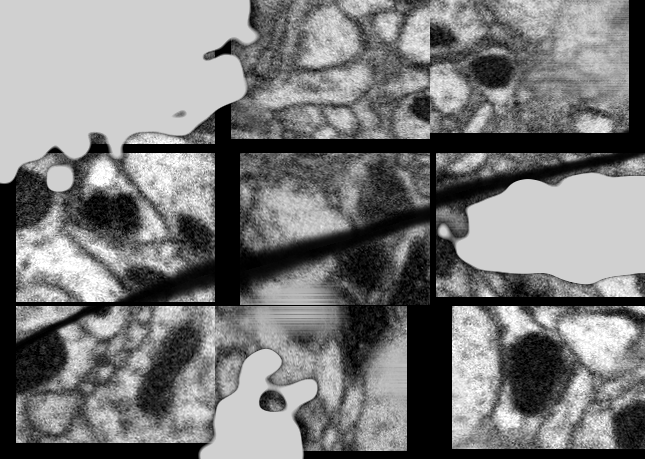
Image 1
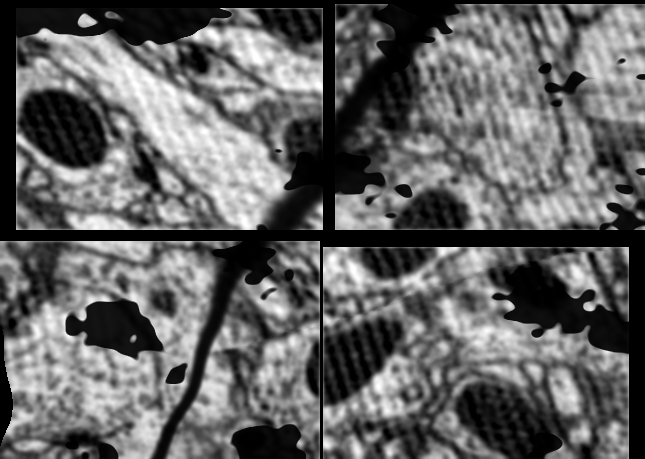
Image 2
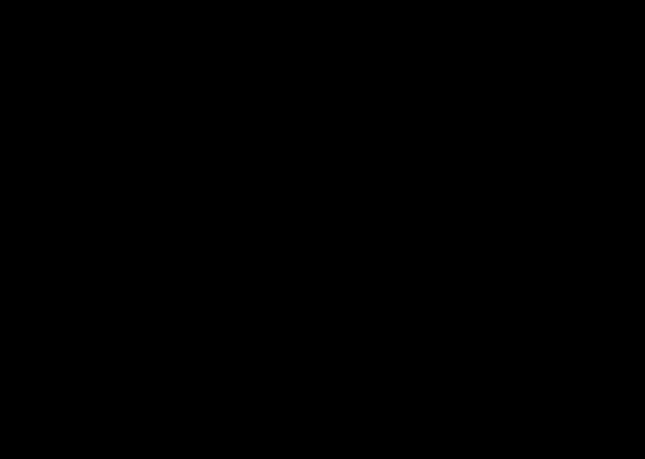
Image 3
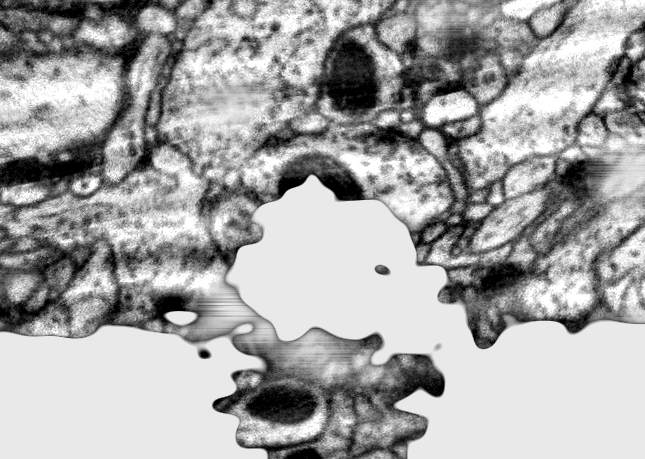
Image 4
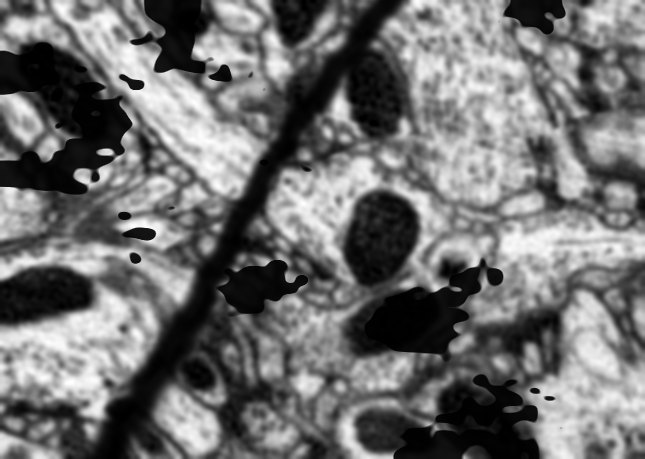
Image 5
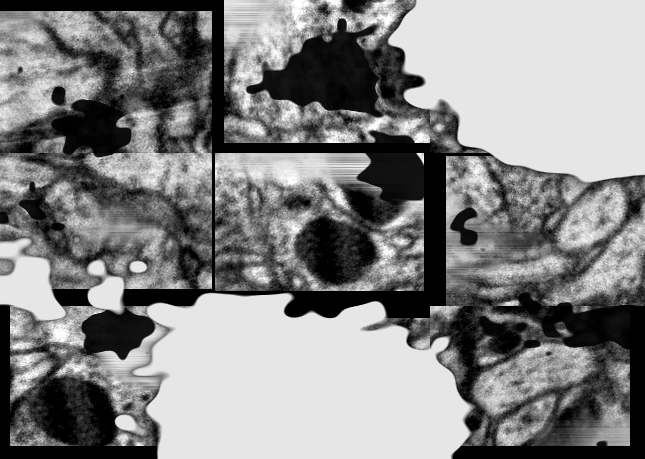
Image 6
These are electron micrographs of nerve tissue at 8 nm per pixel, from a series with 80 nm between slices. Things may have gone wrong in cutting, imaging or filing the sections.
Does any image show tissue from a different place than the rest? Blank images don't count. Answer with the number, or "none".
1

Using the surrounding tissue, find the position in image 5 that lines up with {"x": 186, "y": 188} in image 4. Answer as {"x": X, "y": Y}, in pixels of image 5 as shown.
{"x": 509, "y": 228}

